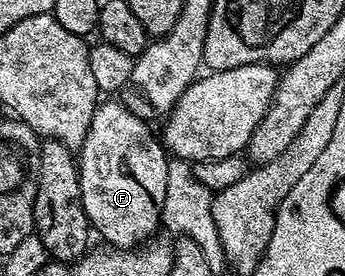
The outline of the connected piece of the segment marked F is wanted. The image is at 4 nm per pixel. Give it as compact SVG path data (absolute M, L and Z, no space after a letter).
M103 101L95 108L89 133L78 148L81 201L87 222L104 244L134 249L160 230L169 155L151 127L122 102Z

